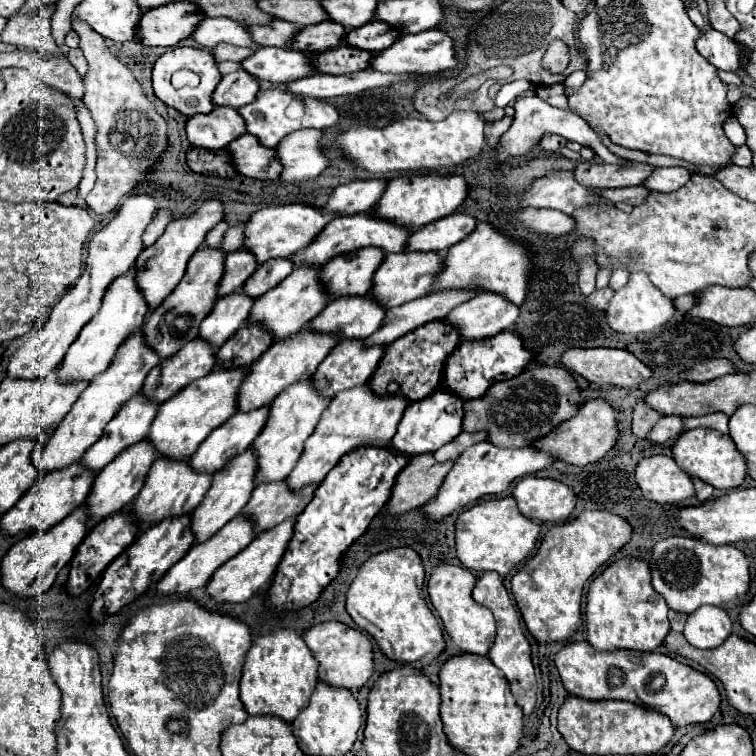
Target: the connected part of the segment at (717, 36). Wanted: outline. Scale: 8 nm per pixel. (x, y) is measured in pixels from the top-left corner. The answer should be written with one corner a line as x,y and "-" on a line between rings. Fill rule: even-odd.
716,30
702,32
700,40
696,40
696,50
718,70
728,70
728,72
738,70
746,60
744,56
740,56
740,48
736,46
738,44
732,38

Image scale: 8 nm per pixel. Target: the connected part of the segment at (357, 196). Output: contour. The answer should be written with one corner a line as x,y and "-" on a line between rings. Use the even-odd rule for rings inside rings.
354,180
332,190
322,212
336,216
350,216
354,212
368,212
384,192
386,180

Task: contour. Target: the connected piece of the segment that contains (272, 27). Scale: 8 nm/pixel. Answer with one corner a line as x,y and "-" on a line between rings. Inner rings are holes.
272,20
272,24
248,28
252,34
252,40
256,40
258,46
286,46
292,42
294,34
300,30
300,26
284,20

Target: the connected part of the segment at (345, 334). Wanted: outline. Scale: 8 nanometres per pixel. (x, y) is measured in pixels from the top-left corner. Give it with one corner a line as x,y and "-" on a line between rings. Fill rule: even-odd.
344,296
332,300
324,312
304,328
312,328
312,332
332,332
344,340
364,340
380,328
384,314
370,296

